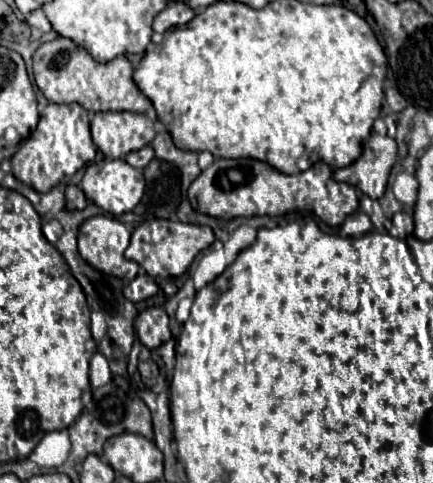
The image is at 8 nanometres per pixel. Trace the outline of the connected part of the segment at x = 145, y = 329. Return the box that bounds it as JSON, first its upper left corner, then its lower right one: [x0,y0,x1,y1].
[135,306,171,348]

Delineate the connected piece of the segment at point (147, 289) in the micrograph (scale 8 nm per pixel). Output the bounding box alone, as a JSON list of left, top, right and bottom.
[123,270,157,302]

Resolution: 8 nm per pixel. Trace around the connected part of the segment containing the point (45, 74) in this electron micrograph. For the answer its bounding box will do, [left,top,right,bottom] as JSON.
[33,38,151,114]

